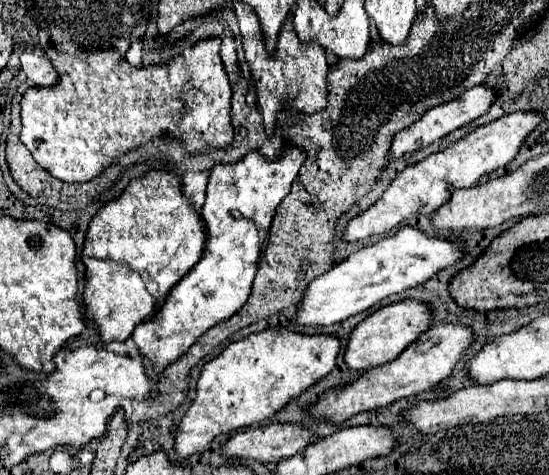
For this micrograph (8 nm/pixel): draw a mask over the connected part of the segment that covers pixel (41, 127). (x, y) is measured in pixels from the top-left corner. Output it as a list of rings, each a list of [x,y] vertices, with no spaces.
[[[202,38],[180,56],[166,64],[132,66],[112,46],[106,48],[78,48],[74,54],[64,56],[52,42],[44,48],[44,54],[52,60],[58,82],[52,86],[30,86],[20,100],[22,106],[22,142],[32,152],[34,160],[48,170],[54,178],[64,182],[88,182],[96,178],[108,164],[142,142],[158,134],[174,134],[184,140],[186,150],[192,154],[206,152],[206,146],[224,148],[232,142],[232,88],[228,72],[220,58],[220,38]]]

